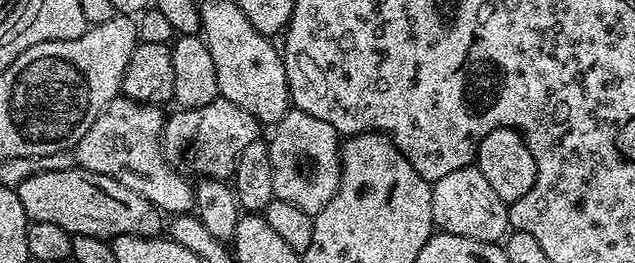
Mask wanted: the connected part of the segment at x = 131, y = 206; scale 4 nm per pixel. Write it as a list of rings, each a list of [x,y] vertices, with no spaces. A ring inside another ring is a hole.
[[[82,168],[50,170],[29,176],[29,180],[17,187],[17,193],[21,208],[25,208],[31,222],[57,224],[57,228],[65,228],[69,235],[97,236],[108,240],[126,234],[153,238],[165,226],[164,215],[153,203],[145,200],[145,196],[133,192],[133,188],[125,188],[125,184],[113,180],[113,176],[101,176]]]

